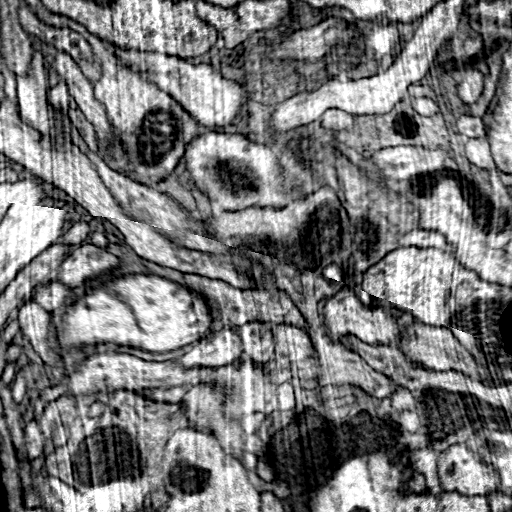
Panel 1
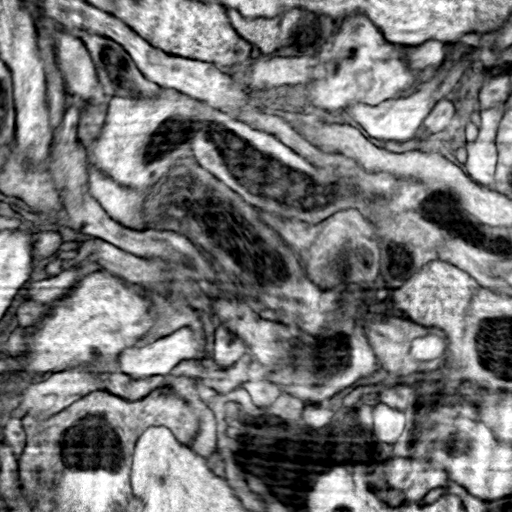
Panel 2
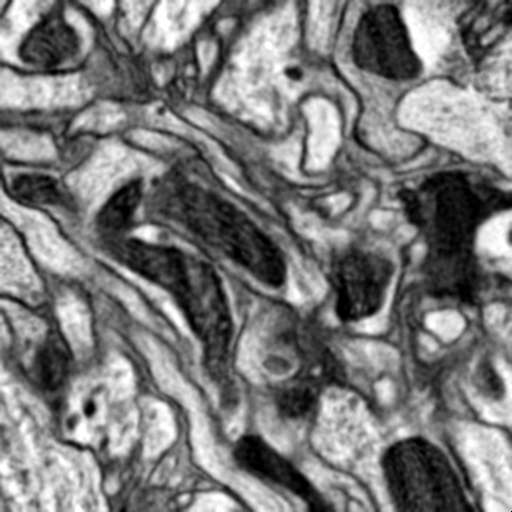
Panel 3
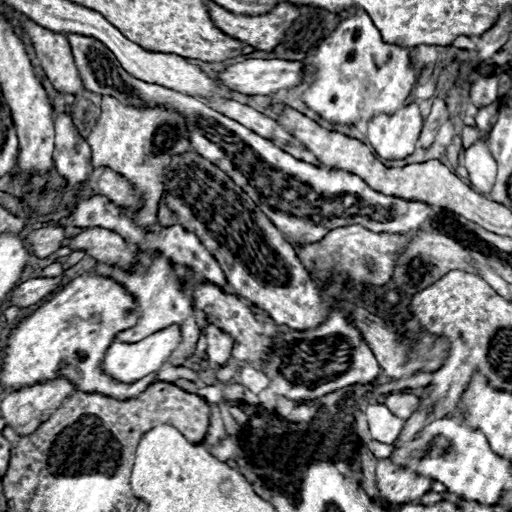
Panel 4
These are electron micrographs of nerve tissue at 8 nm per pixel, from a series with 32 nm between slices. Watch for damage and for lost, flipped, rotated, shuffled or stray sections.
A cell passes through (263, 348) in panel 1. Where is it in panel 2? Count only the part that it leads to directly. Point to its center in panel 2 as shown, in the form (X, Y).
(229, 349)

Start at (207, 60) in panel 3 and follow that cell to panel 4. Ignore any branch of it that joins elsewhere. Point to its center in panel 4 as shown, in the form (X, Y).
(33, 291)

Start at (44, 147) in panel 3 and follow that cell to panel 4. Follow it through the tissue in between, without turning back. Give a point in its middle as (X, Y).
(53, 50)

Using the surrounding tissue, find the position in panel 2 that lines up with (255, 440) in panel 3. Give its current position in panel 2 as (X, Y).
(426, 215)

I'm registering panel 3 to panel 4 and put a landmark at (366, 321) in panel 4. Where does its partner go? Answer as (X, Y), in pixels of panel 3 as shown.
(330, 338)

